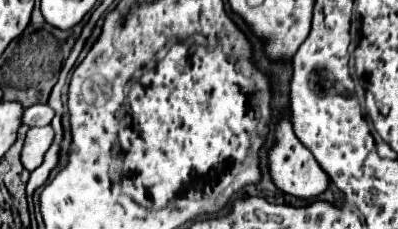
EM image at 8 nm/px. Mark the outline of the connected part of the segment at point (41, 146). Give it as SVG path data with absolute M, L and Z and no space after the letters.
M47 125L47 127L31 127L27 131L25 147L23 147L23 153L21 153L23 167L29 169L29 171L37 169L43 163L43 157L49 151L53 139L55 139L55 131L53 131L51 125Z

